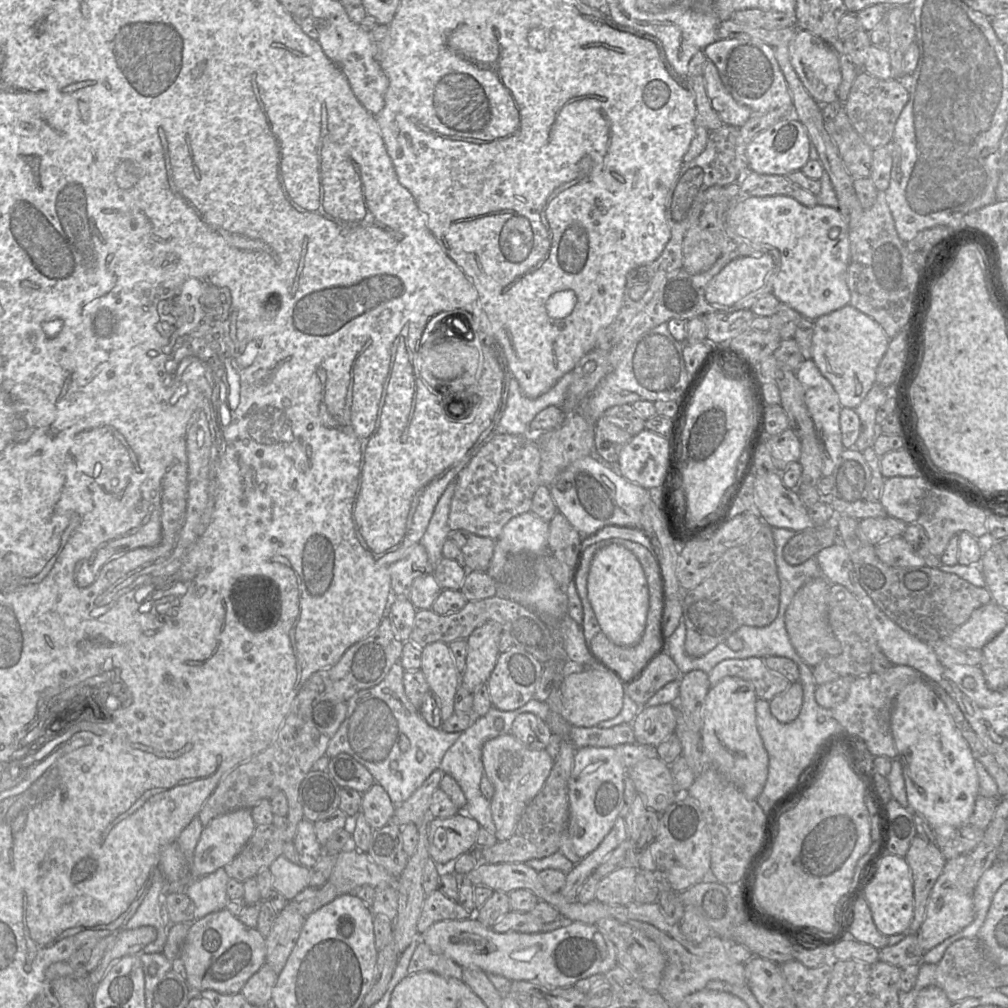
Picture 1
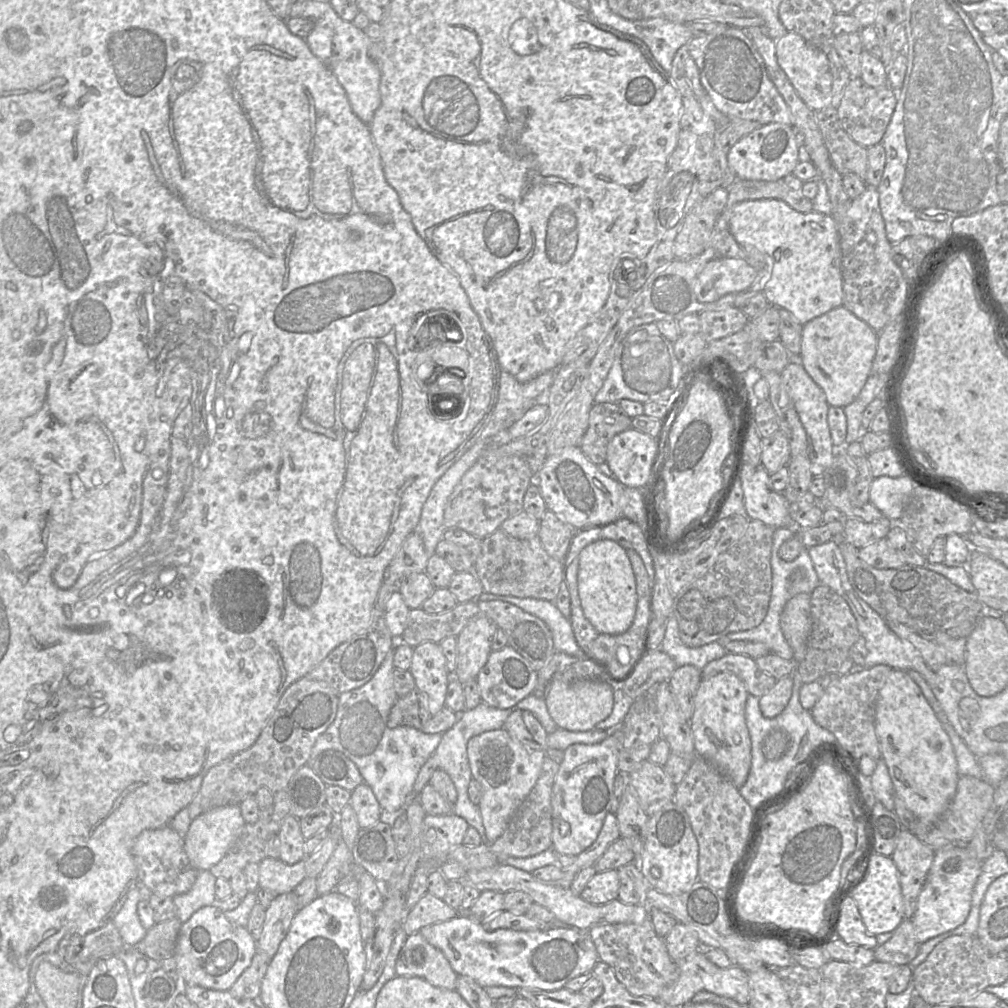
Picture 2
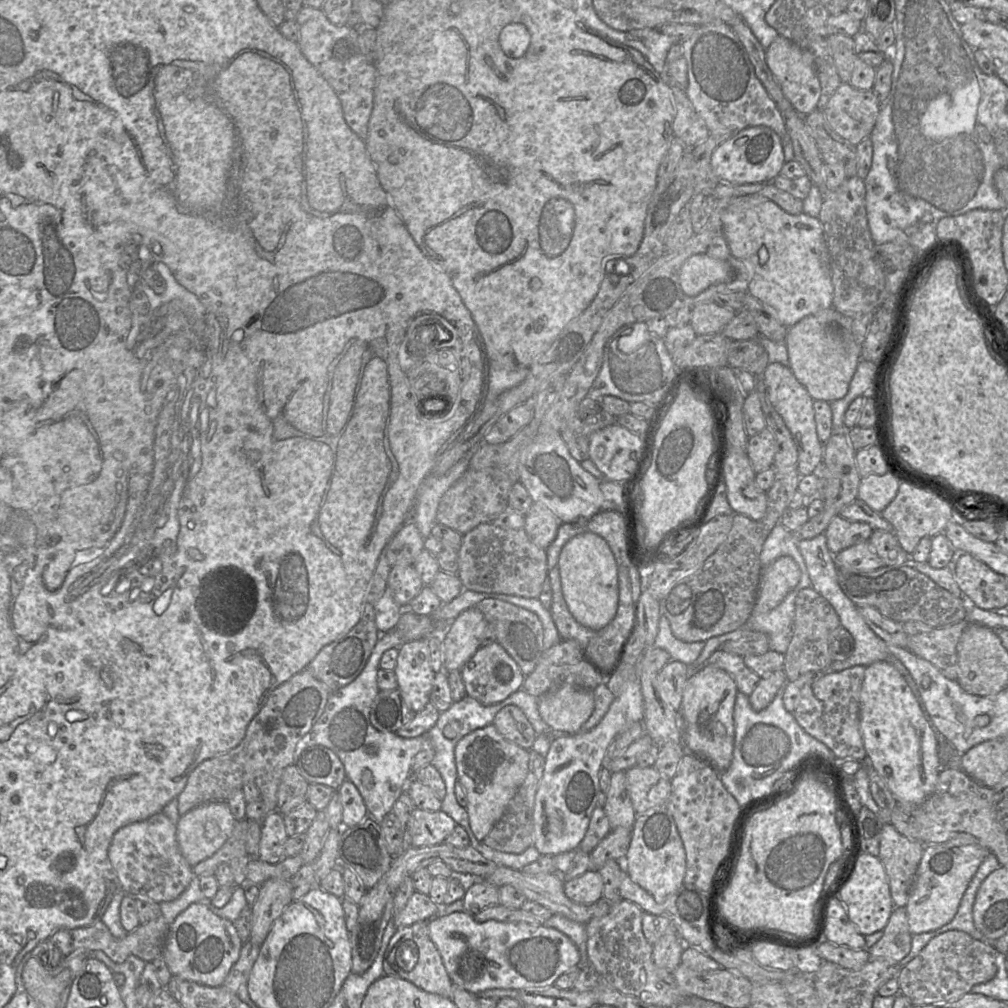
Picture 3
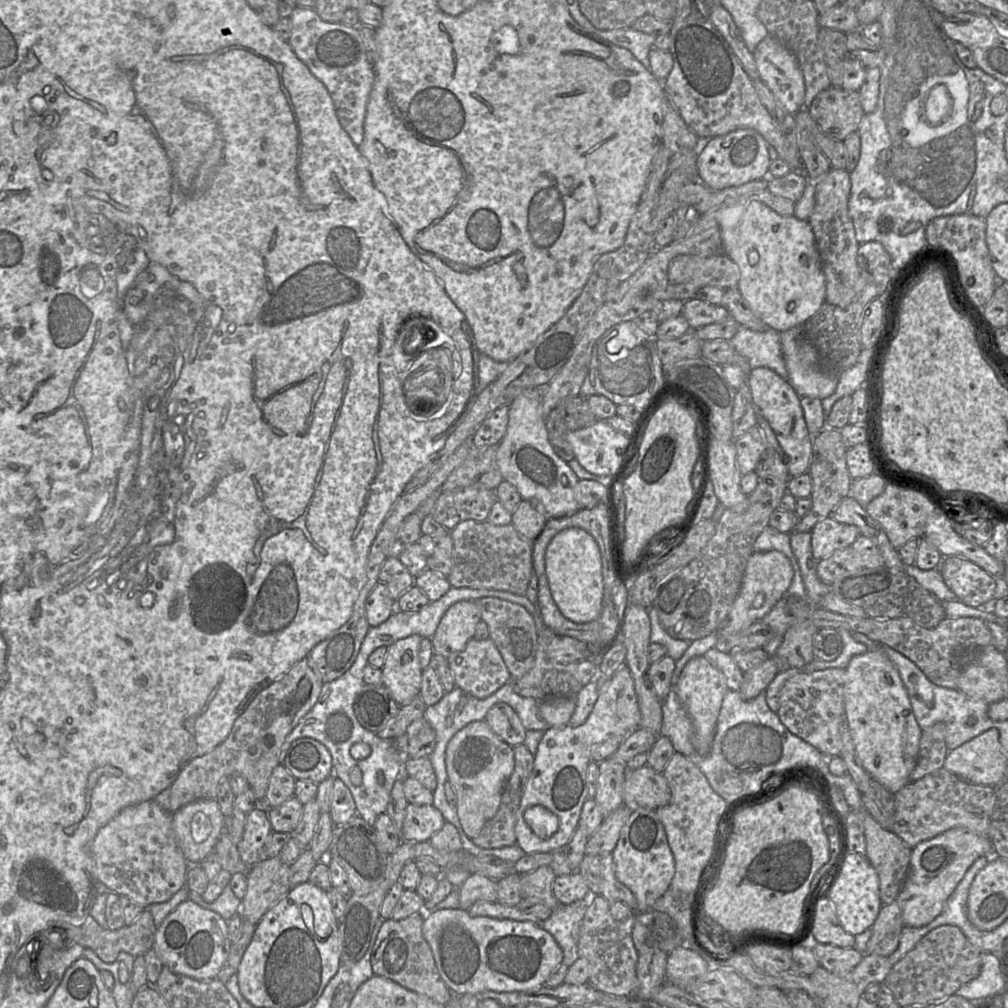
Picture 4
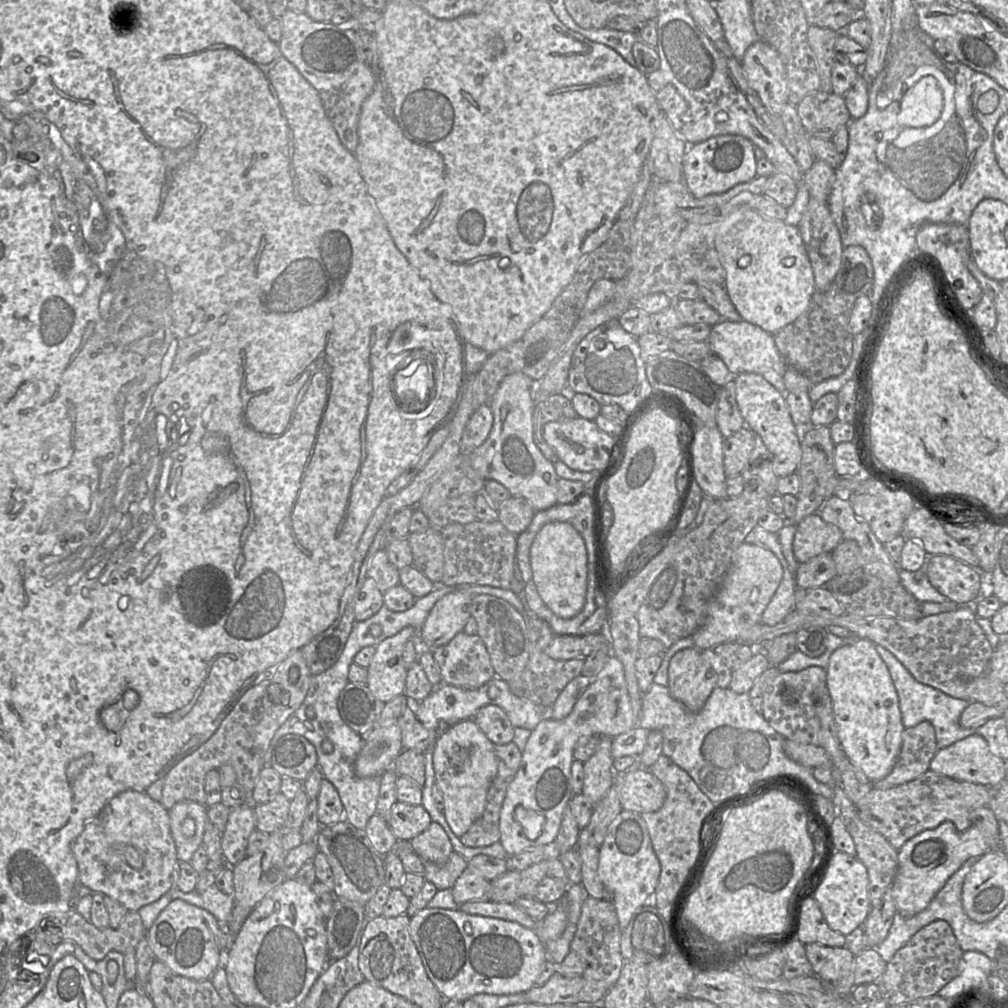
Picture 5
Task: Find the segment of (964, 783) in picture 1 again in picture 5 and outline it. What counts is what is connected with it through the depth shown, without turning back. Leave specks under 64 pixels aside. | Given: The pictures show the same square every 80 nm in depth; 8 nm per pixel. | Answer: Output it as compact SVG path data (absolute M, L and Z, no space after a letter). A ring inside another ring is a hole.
M857 637L832 651L826 667L826 685L839 743L852 764L871 781L883 779L892 770L905 729L897 692L887 665L875 645Z

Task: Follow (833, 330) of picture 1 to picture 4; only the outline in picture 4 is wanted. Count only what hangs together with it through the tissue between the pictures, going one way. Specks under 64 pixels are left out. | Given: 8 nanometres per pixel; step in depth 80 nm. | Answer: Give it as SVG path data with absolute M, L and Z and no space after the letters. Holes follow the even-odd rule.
M802 326L781 334L788 380L796 392L823 400L835 393L839 375L823 372L818 366L816 348L803 336Z

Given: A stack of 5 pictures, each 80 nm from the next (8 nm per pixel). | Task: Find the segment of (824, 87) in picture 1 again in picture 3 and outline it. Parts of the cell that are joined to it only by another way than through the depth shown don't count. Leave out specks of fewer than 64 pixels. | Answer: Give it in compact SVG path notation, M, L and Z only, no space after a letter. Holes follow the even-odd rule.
M778 36L765 52L766 63L785 98L802 115L816 110L821 95L821 86L812 54L783 36Z

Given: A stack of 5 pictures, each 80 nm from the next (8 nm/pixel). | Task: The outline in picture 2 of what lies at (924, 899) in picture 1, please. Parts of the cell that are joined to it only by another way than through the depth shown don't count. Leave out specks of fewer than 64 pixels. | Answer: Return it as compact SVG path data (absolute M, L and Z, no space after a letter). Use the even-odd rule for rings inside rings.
M903 830L896 848L890 856L900 879L904 902L904 918L911 919L917 906L919 894L925 884L934 859L935 851L908 830Z

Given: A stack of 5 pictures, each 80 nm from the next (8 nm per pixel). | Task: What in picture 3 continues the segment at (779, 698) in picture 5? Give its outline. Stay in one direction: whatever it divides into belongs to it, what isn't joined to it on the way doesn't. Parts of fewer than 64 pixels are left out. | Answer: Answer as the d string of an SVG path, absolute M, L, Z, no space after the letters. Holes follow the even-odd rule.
M855 666L814 678L800 688L794 710L788 710L799 726L822 742L835 758L864 760L866 757L859 728L860 690L866 668Z

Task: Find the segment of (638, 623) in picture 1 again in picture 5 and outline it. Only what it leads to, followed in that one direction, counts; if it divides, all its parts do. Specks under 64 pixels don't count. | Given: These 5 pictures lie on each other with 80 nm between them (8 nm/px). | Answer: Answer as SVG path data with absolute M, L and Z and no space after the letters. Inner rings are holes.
M552 522L541 527L530 547L531 581L543 603L557 616L577 616L586 602L588 553L585 541L568 523Z

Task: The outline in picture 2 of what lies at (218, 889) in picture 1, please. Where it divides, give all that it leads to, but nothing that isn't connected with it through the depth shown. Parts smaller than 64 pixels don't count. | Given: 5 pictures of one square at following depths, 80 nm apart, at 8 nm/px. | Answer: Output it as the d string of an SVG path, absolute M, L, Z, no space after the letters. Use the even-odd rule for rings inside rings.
M200 871L197 873L193 886L186 892L173 898L177 909L176 920L181 923L187 921L198 909L215 905L217 902L215 896L215 877L209 871Z

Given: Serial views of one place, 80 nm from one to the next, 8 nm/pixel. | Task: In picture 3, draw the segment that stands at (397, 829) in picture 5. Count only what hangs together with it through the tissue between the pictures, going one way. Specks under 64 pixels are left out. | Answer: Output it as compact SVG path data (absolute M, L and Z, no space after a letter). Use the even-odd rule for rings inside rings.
M416 808L410 818L409 843L416 848L443 844L457 826L442 811L431 812Z

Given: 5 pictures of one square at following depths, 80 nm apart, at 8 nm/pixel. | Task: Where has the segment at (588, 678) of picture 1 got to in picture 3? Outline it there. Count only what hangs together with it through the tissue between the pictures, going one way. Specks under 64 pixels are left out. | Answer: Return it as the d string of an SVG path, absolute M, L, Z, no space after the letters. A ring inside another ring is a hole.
M563 685L538 699L538 711L552 732L580 733L594 710L591 690Z

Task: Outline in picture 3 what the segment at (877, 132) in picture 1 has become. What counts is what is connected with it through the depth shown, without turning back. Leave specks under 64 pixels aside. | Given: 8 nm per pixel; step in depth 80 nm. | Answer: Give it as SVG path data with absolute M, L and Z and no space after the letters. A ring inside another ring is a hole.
M842 83L822 109L834 132L855 146L869 138L882 102L870 90L860 90Z

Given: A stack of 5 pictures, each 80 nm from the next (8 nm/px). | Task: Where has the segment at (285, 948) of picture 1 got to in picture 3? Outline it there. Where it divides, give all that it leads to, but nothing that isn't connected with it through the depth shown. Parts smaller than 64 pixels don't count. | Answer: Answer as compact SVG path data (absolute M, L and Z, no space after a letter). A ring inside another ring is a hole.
M269 879L259 886L258 896L249 905L251 910L251 939L261 945L274 921L293 901L290 884L282 879Z

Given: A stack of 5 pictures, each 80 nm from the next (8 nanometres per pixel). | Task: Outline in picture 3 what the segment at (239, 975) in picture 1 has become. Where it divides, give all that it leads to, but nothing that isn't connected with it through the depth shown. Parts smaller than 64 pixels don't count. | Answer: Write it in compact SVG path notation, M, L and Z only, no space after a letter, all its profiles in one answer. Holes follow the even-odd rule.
M193 903L171 923L162 957L170 972L184 980L209 987L221 987L238 960L243 942L233 923L215 914L208 903Z

